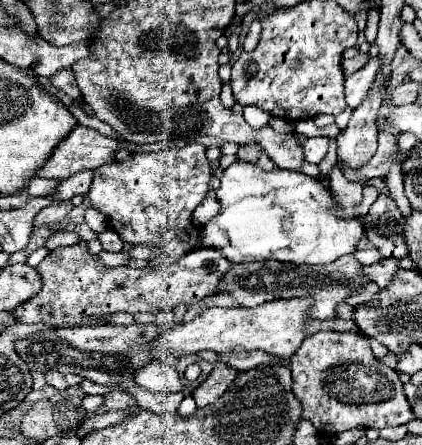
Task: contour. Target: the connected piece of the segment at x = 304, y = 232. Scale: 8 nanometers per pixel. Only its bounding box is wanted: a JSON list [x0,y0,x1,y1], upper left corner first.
[203,161,363,265]

